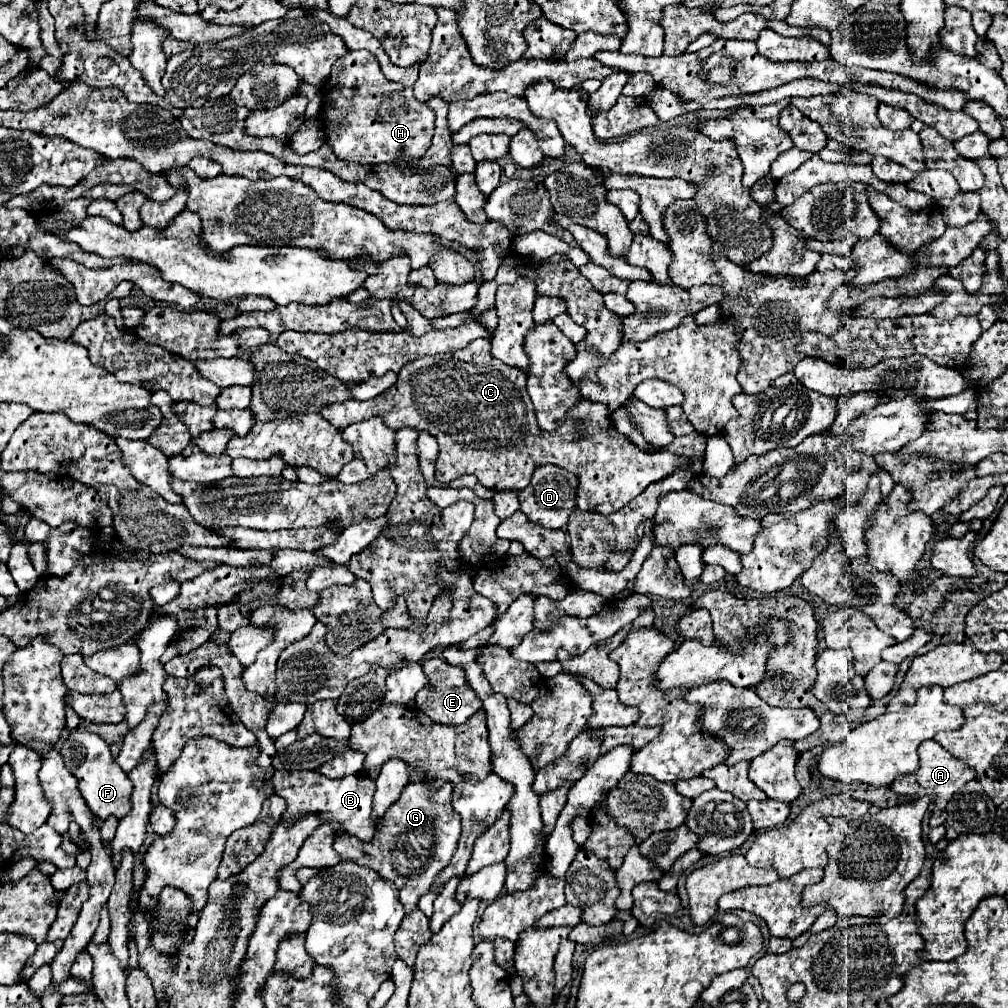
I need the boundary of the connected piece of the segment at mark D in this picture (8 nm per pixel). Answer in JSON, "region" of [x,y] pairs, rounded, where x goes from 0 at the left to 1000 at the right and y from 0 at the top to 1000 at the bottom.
{"region":[[[538,461],[530,467],[526,481],[514,487],[516,507],[526,517],[536,517],[544,525],[558,525],[563,519],[565,509],[571,505],[571,485],[573,473],[569,469],[565,469],[563,465],[556,465],[554,461]]]}

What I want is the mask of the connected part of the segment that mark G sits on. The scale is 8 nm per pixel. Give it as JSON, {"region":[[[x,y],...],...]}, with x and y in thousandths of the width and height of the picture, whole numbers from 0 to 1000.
{"region":[[[423,775],[405,777],[397,795],[385,803],[373,820],[369,834],[357,834],[345,826],[335,826],[331,842],[337,854],[353,854],[359,860],[371,862],[379,872],[385,872],[397,884],[397,894],[407,906],[415,892],[425,886],[433,868],[446,854],[456,830],[456,809],[448,803],[448,783],[444,775],[437,783],[429,783]]]}

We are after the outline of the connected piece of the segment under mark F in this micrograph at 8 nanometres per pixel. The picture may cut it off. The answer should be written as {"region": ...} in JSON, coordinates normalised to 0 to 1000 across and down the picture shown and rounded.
{"region":[[[77,719],[67,727],[67,731],[62,735],[60,749],[63,751],[63,759],[67,765],[77,773],[77,783],[95,811],[105,813],[107,809],[115,809],[117,813],[123,811],[129,805],[129,785],[131,785],[131,775],[127,769],[115,759],[115,753],[109,747],[109,739],[105,737],[103,731],[83,723]]]}

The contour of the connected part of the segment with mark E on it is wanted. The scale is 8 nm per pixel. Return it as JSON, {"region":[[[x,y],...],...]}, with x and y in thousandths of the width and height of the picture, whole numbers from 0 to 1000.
{"region":[[[431,652],[421,654],[419,664],[425,672],[425,680],[413,689],[413,701],[429,715],[438,719],[458,719],[476,703],[476,691],[472,691],[470,684],[460,676],[460,666],[456,662],[448,662],[440,654]]]}

